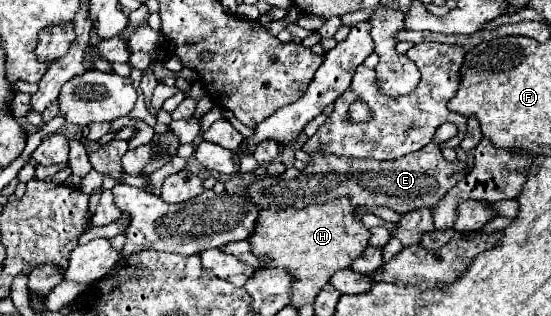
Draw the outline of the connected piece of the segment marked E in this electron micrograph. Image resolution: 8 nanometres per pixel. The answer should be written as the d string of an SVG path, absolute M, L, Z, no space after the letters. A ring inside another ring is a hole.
M445 123L436 130L432 144L426 144L418 152L412 152L408 156L396 158L396 160L362 160L362 158L344 158L336 154L322 154L314 152L310 154L312 162L306 164L304 170L290 168L282 172L280 176L264 176L258 178L248 190L250 200L260 204L260 208L266 206L290 206L290 208L302 208L310 204L328 202L340 196L348 196L352 204L356 206L386 206L396 210L398 214L406 214L420 208L432 208L436 206L450 188L454 188L466 174L468 164L464 160L446 162L439 144L452 138L458 133L457 127L452 123Z

